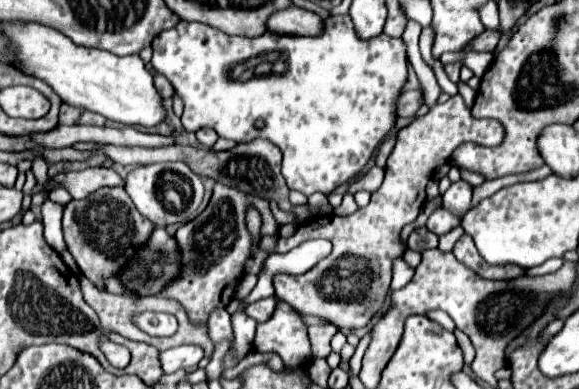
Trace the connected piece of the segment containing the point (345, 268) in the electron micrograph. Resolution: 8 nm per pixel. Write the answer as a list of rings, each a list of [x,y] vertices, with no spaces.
[[[407,20],[403,34],[407,56],[421,82],[425,106],[429,106],[431,110],[423,118],[417,118],[407,128],[399,130],[395,148],[387,158],[385,180],[381,188],[375,190],[371,194],[371,202],[365,208],[359,208],[355,214],[329,214],[311,218],[309,222],[299,224],[297,232],[291,238],[279,238],[279,244],[275,248],[275,252],[289,252],[291,248],[311,238],[327,238],[333,244],[333,252],[319,264],[315,264],[309,272],[301,276],[275,276],[275,296],[285,300],[299,314],[317,316],[345,334],[349,330],[367,326],[375,312],[381,310],[391,286],[391,262],[405,250],[399,232],[405,224],[413,222],[419,216],[421,206],[427,200],[425,186],[431,180],[433,170],[449,162],[453,150],[465,142],[479,146],[497,146],[503,140],[503,126],[497,120],[475,120],[460,94],[450,97],[445,104],[437,104],[441,88],[435,80],[433,68],[421,58],[419,34],[421,26],[415,20]]]

